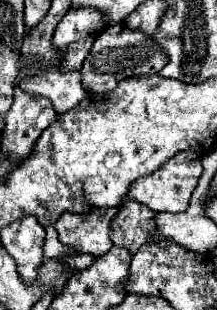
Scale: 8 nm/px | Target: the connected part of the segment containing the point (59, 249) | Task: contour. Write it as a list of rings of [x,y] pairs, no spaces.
[[[49,225],[49,229],[45,229],[45,247],[44,250],[44,259],[57,259],[63,257],[63,255],[71,255],[75,253],[71,247],[63,245],[59,239],[57,239],[57,231],[53,225]]]

